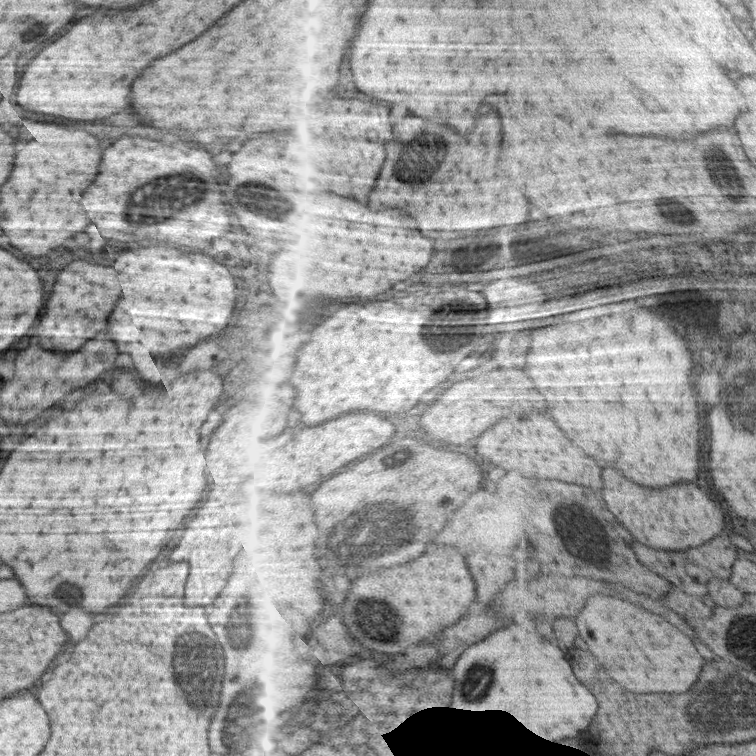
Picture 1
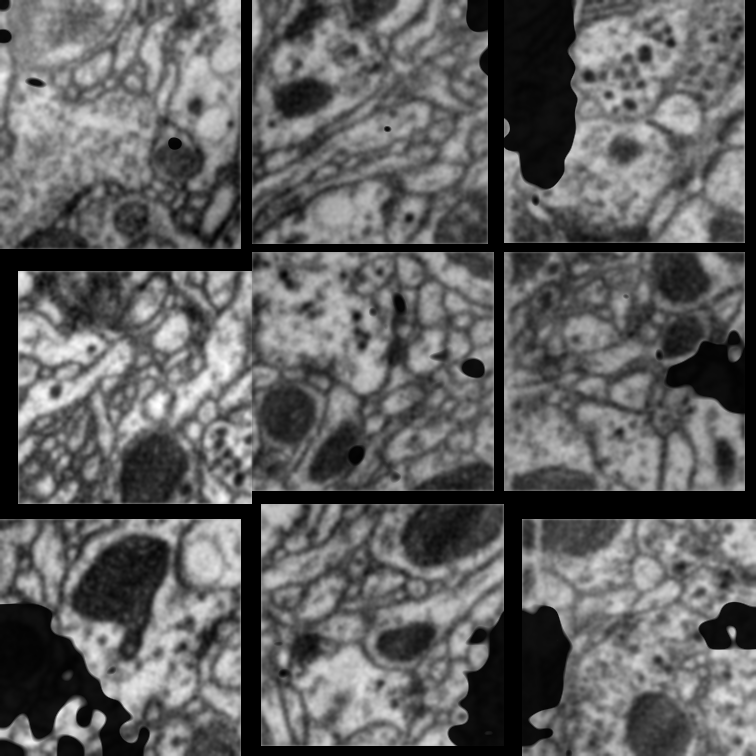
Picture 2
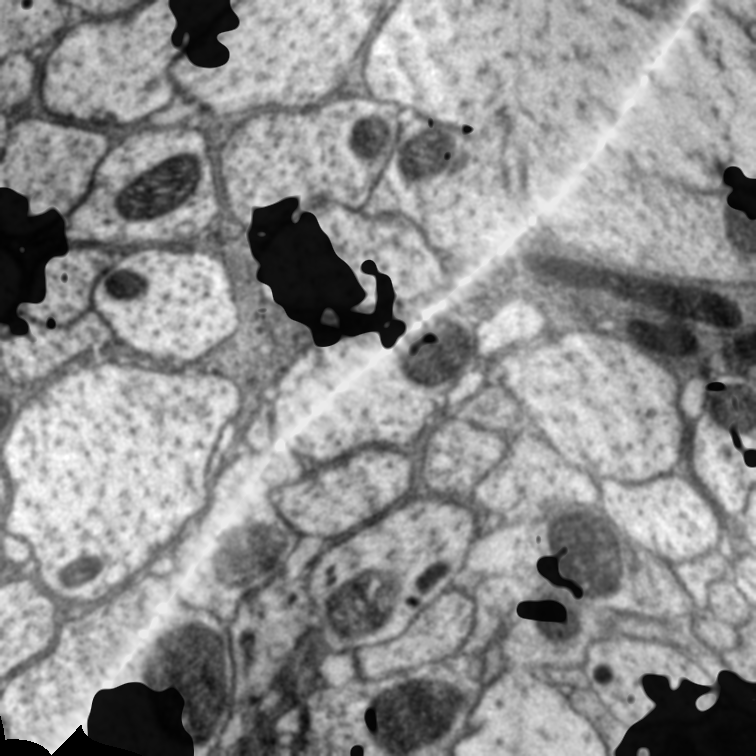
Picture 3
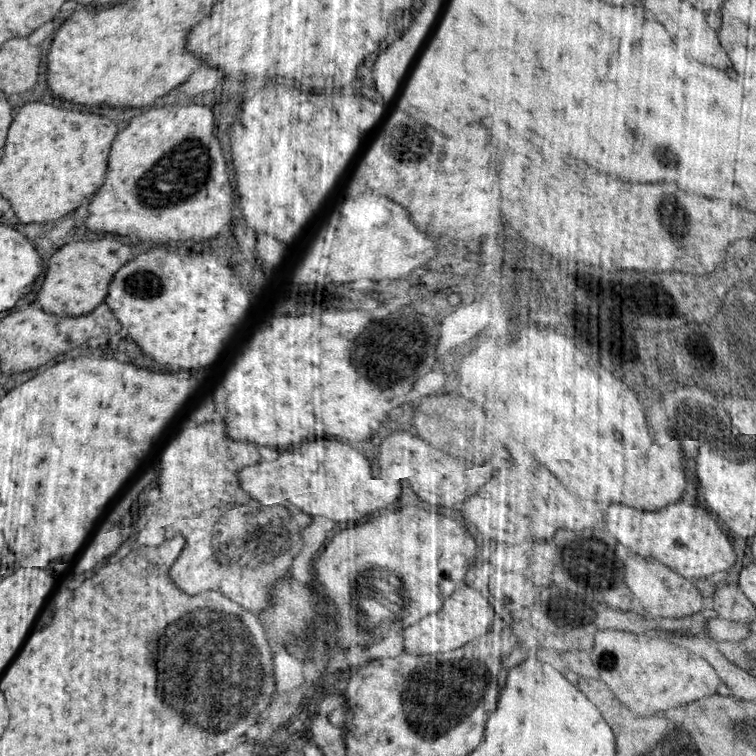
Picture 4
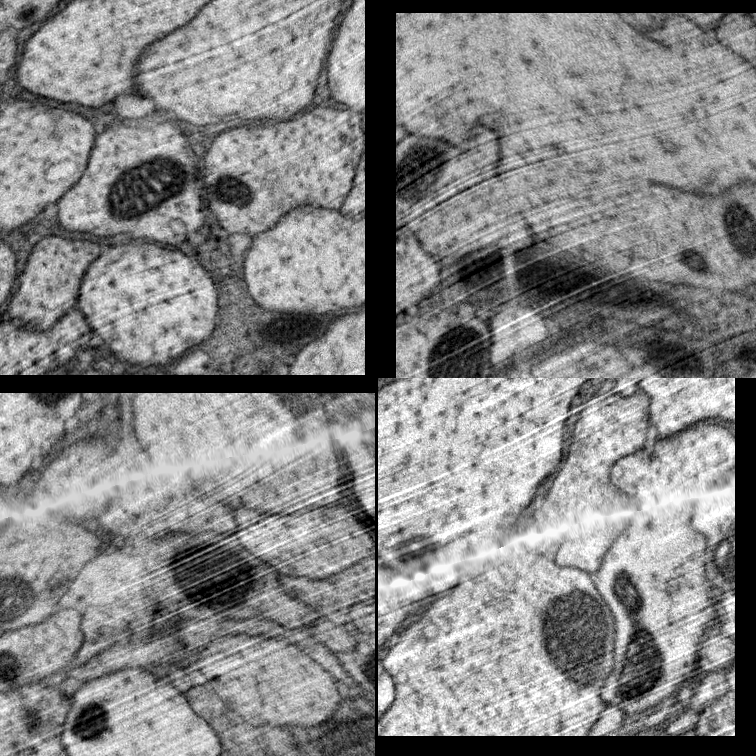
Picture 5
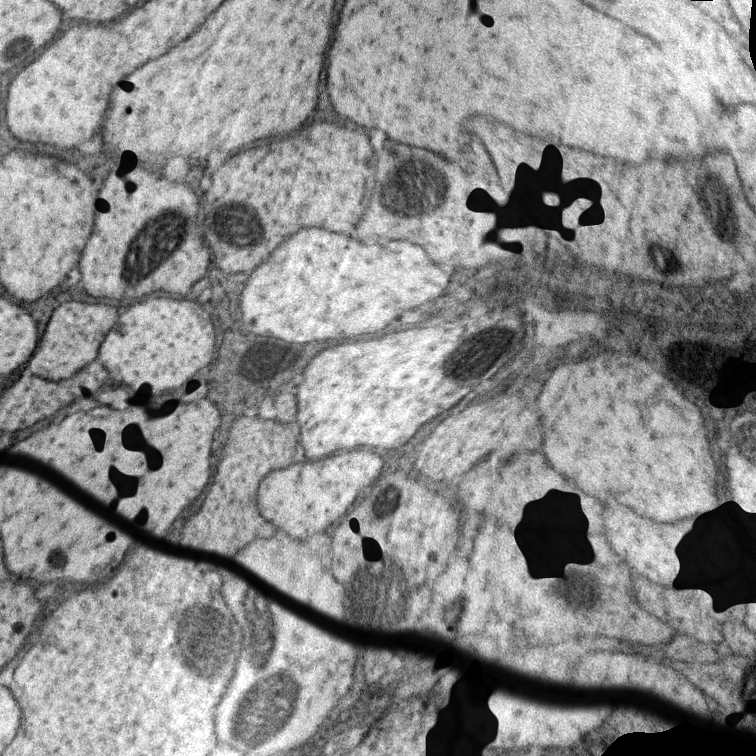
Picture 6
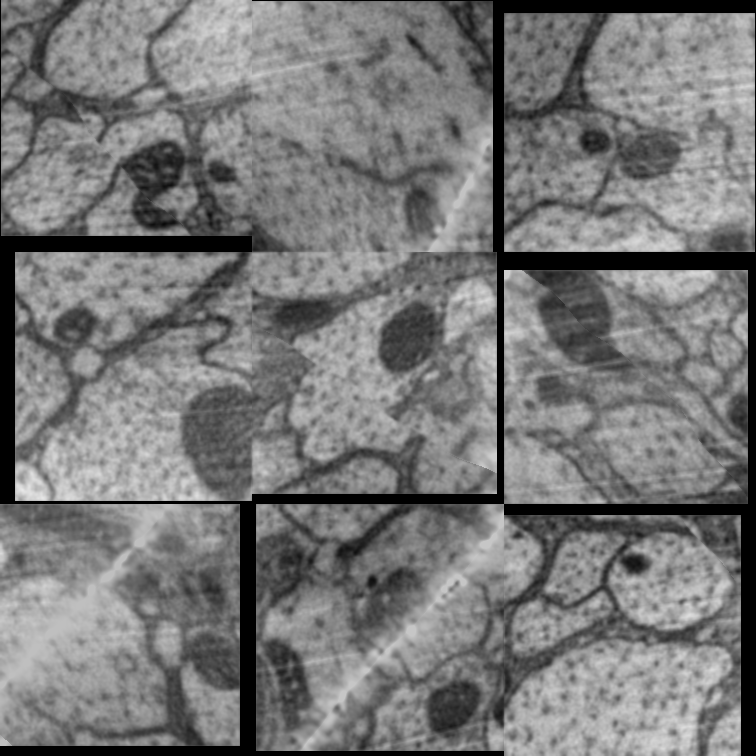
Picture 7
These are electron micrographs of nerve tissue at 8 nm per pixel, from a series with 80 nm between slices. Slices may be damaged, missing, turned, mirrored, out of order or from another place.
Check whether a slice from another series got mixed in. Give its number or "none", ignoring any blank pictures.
2

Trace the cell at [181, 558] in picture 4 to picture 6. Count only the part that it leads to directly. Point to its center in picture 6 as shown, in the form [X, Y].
[254, 446]

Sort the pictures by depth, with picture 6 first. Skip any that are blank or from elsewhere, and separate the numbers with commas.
6, 1, 5, 7, 3, 4

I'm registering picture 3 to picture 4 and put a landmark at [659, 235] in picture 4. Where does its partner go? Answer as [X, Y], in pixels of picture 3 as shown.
[724, 251]

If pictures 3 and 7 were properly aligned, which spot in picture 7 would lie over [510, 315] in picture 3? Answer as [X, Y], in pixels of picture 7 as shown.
[464, 299]

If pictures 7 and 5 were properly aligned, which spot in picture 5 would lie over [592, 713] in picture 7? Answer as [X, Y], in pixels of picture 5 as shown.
[450, 426]

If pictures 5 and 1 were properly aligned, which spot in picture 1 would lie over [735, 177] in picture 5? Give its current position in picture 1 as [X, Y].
[708, 129]

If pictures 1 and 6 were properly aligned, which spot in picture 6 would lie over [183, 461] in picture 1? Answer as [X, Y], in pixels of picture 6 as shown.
[184, 454]

